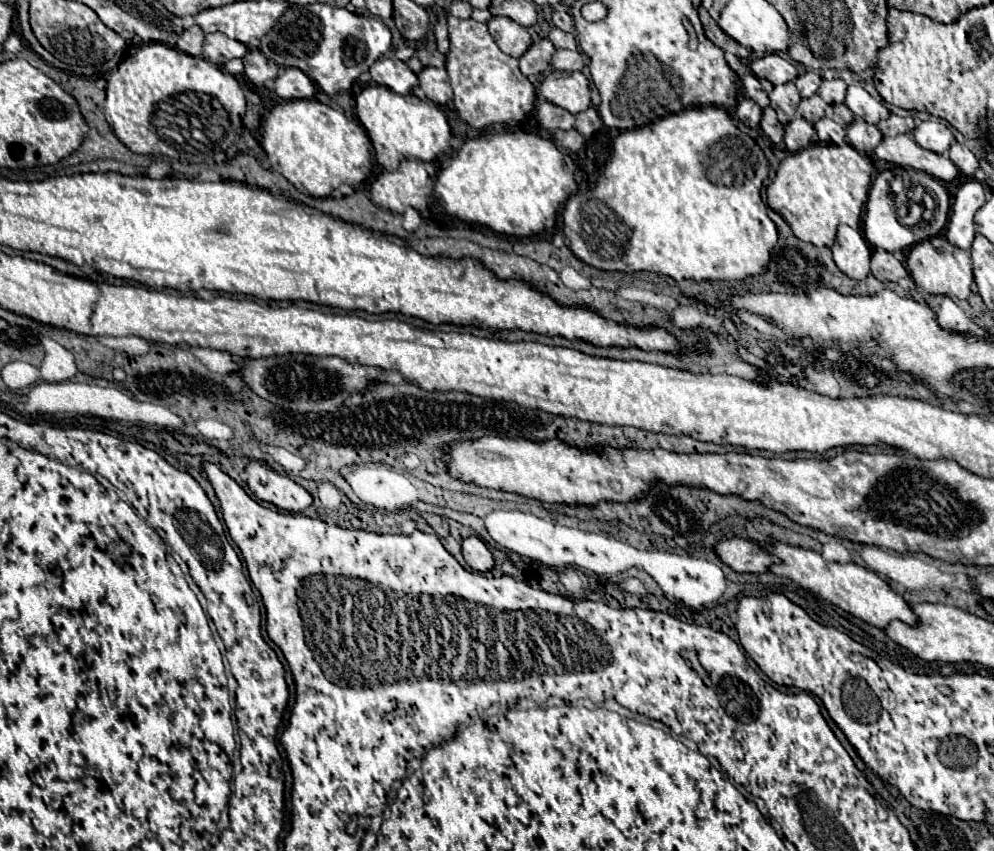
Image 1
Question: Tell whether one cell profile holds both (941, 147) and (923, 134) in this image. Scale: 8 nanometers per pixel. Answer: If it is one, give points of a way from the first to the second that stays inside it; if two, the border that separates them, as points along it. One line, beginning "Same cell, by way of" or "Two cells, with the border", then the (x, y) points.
Same cell, by way of (935, 136)

